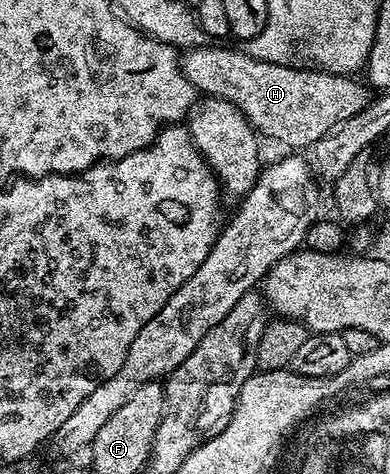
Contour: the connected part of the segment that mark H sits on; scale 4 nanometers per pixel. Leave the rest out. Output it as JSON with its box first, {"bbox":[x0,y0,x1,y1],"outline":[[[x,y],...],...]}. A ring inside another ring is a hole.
{"bbox":[181,44,371,148],"outline":[[[202,44],[186,49],[181,58],[182,72],[202,95],[226,98],[243,112],[258,135],[266,134],[285,146],[311,148],[324,134],[351,116],[359,116],[371,101],[370,87],[348,74],[327,74],[320,68],[296,70],[293,64],[280,66],[253,58],[244,49],[224,50],[221,46]]]}

